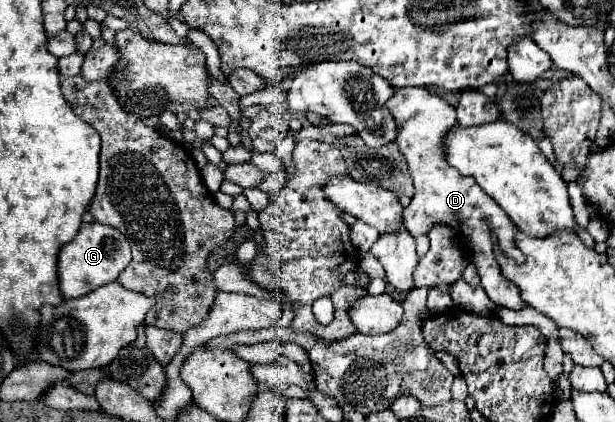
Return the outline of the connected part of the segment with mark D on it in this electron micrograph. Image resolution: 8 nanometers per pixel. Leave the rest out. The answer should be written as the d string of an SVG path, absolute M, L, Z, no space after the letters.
M403 87L395 89L393 97L387 101L387 109L393 113L397 121L397 139L399 151L405 155L413 183L415 183L415 197L411 203L403 209L403 223L409 229L413 237L427 235L433 223L445 223L449 225L463 245L469 251L471 263L477 267L481 277L481 287L489 295L489 299L507 309L523 309L527 303L521 299L521 291L517 285L509 283L499 269L499 263L495 261L495 255L491 251L491 231L489 225L493 225L493 235L499 239L499 247L505 255L513 257L515 261L523 263L523 253L515 247L515 233L517 227L511 223L507 213L499 209L499 205L477 185L473 177L465 179L459 171L455 171L443 155L443 137L445 131L455 123L455 109L449 107L441 97L432 94L425 87Z

